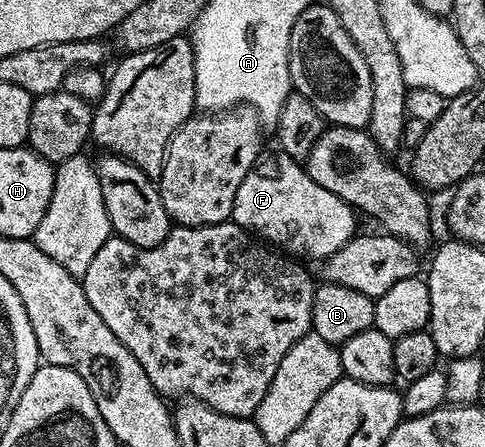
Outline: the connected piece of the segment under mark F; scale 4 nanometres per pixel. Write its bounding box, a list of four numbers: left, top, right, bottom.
[231,154,355,259]

